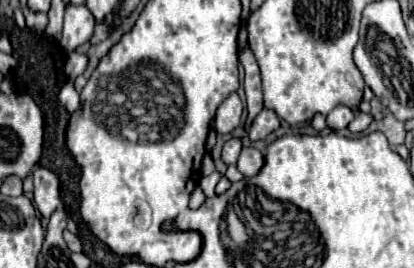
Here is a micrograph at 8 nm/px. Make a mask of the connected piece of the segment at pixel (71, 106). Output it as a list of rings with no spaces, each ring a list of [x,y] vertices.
[[[68,81],[68,83],[60,89],[58,99],[60,99],[60,103],[62,103],[70,113],[74,113],[74,111],[78,109],[78,105],[80,105],[80,95],[78,95],[78,91],[74,89],[72,81]]]

